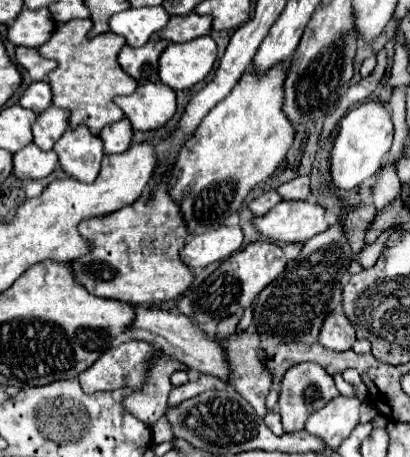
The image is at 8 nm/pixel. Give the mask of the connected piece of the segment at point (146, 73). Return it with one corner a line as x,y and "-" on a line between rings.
150,40
140,48
124,46
120,50
118,62
120,66
134,76
138,84
156,82
158,80
158,58
166,50
168,40

